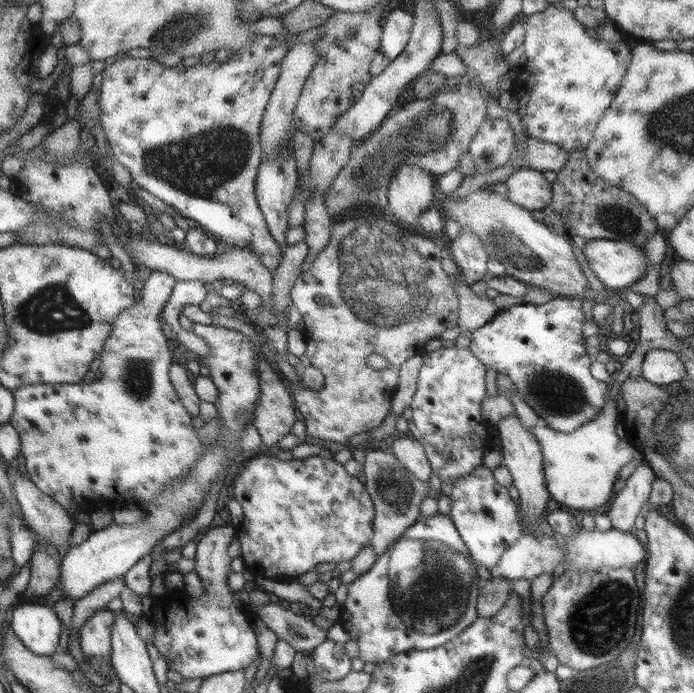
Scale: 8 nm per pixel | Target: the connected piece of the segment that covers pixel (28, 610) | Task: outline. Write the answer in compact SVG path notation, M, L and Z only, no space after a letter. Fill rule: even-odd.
M20 603L12 609L10 626L14 634L34 654L52 656L60 644L62 623L53 607Z

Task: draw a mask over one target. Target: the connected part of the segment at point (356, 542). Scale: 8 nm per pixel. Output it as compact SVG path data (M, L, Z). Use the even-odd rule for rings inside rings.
M329 453L291 461L268 454L251 459L235 479L234 501L243 508L243 519L236 528L241 559L255 576L274 581L296 580L305 572L314 571L318 564L351 561L371 544L374 505L366 485L361 476L350 475Z

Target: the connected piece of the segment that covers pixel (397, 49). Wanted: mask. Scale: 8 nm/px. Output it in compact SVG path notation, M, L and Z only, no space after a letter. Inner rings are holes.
M400 8L392 9L384 19L381 52L390 61L395 60L407 45L413 20L413 14Z

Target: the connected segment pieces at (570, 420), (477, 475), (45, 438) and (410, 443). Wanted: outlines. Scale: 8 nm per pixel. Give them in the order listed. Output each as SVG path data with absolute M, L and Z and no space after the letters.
M555 296L552 301L542 305L523 303L506 309L500 309L492 321L474 331L469 347L469 349L474 353L474 356L477 356L487 366L487 368L490 367L497 373L501 372L502 374L506 374L506 376L510 377L510 380L513 382L513 388L516 388L517 390L518 397L530 406L530 408L536 412L536 415L540 416L540 423L546 424L554 430L565 433L574 432L585 422L596 418L607 404L608 385L606 385L606 382L596 380L591 373L591 364L593 363L593 359L588 356L588 352L586 351L586 346L584 344L585 337L583 336L583 329L587 319L584 316L584 312L582 312L582 304L583 302L580 302L578 297Z
M485 465L477 466L469 475L453 482L450 494L450 516L460 533L470 556L489 571L495 573L501 556L525 534L519 503L508 493L508 487L498 484L493 471Z
M153 271L146 280L142 290L140 291L140 299L134 300L134 305L128 307L126 311L121 311L118 317L112 323L112 331L108 341L104 343L105 347L99 359L101 365L99 370L103 373L100 379L91 384L82 381L76 384L28 384L21 386L13 394L15 397L15 410L14 414L10 417L9 422L18 431L21 438L21 452L24 460L26 460L26 470L28 471L28 478L50 498L53 498L64 510L70 512L72 510L92 511L97 508L108 507L110 503L106 502L107 499L113 499L114 507L128 507L126 503L126 496L133 496L142 506L146 508L146 504L150 504L153 500L167 490L169 486L175 483L175 480L187 476L194 468L194 465L201 457L201 452L207 449L207 444L200 443L198 433L192 427L192 415L188 410L182 406L172 384L169 372L170 367L173 365L172 353L168 347L168 340L162 332L162 322L160 320L161 312L166 306L166 302L170 300L176 281L170 274L166 272Z
M413 438L394 439L392 444L394 456L420 480L429 484L433 468L428 460L425 448Z

